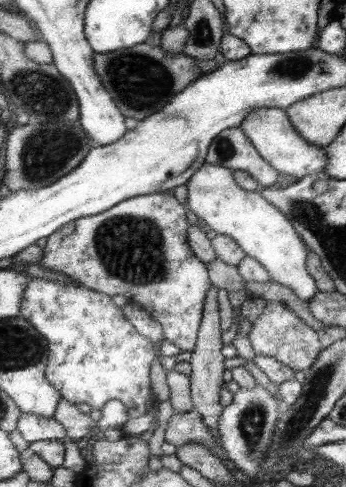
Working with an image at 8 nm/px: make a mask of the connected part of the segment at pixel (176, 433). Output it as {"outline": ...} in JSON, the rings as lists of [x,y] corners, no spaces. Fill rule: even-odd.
{"outline":[[[194,409],[190,413],[170,417],[164,433],[164,443],[172,443],[176,447],[204,445],[206,449],[218,455],[218,441],[214,441],[210,427],[202,421],[202,415]]]}

